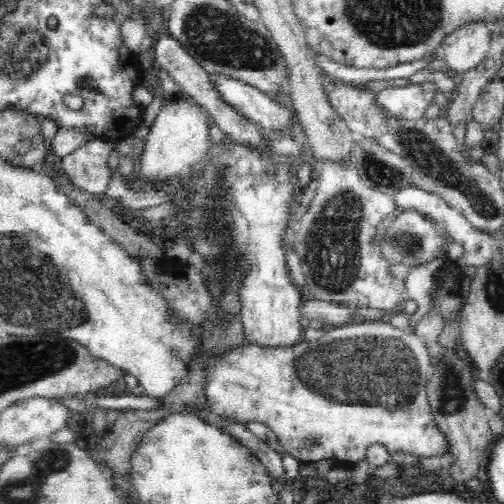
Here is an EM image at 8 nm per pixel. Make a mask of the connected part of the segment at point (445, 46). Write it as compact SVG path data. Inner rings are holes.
M484 22L470 23L446 36L438 48L440 58L446 63L446 69L460 77L478 66L486 58L490 48L490 29L492 26Z

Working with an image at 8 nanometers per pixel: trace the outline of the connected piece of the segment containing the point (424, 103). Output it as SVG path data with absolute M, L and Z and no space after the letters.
M430 81L411 83L400 87L387 87L375 93L375 103L391 118L418 120L434 102L437 86Z

